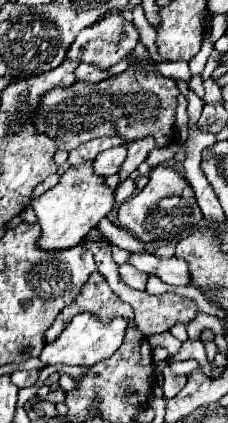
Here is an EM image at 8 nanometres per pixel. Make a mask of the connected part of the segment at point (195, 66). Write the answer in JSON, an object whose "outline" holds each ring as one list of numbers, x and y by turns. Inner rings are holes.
{"outline":[[210,19,206,21,206,35,204,35,204,43,202,43,202,49,200,49,200,53,190,61,190,73,192,75,202,75,202,71,204,71,204,67,206,67,206,61,208,61,208,55,212,53,212,45,210,45,210,41,208,41,208,35,210,35]]}

